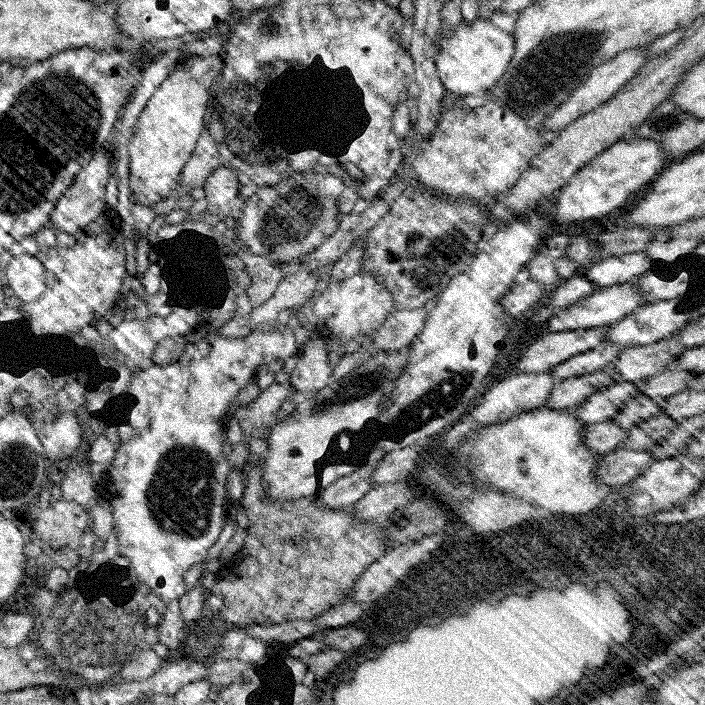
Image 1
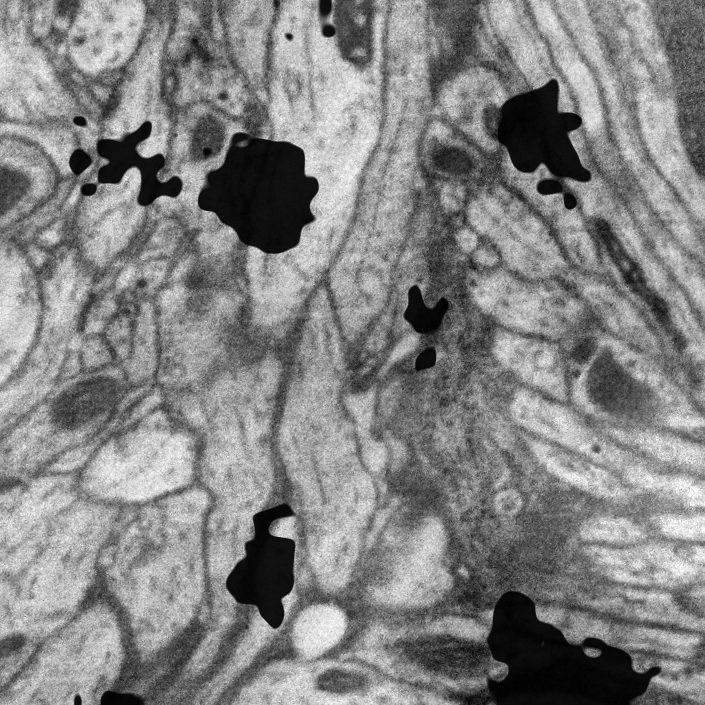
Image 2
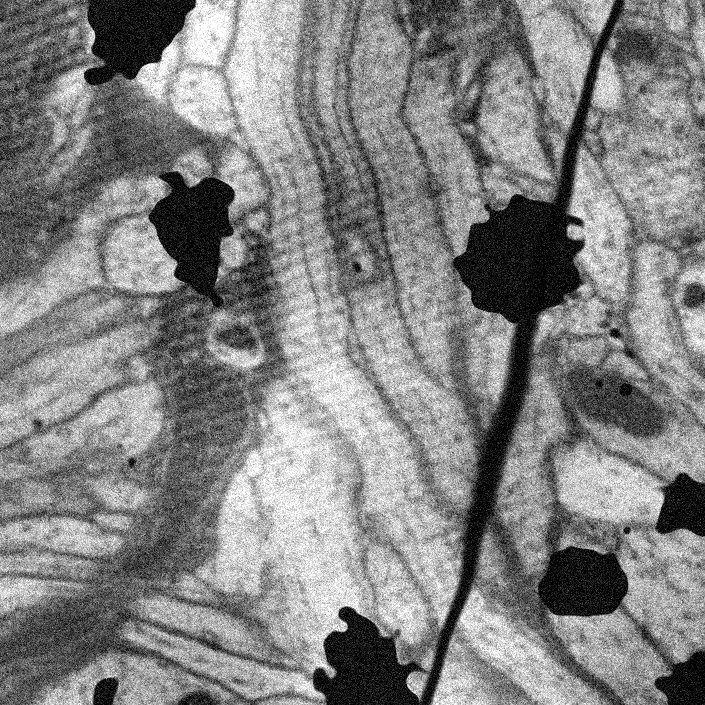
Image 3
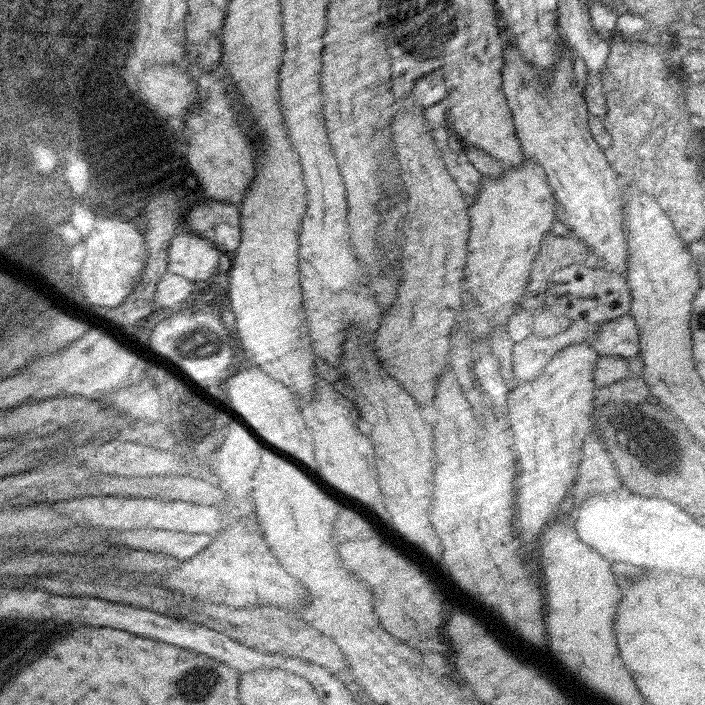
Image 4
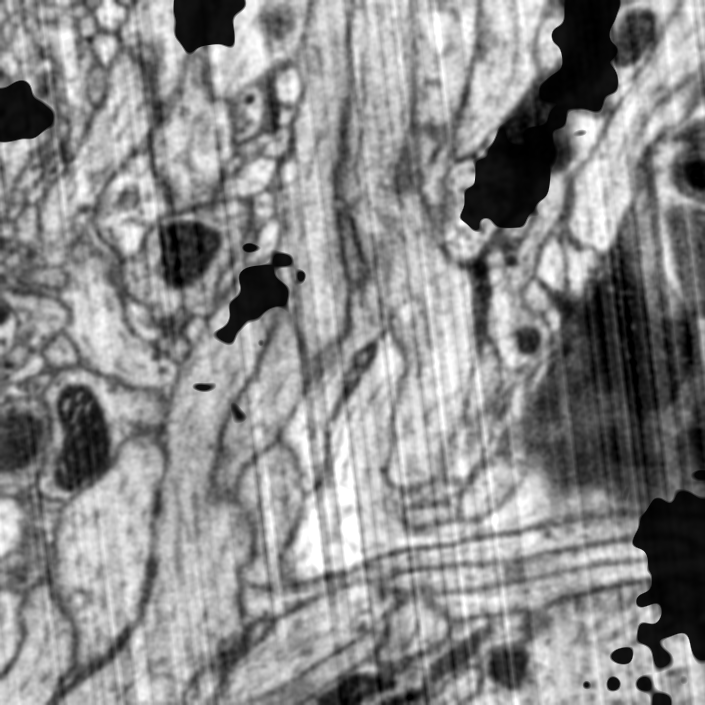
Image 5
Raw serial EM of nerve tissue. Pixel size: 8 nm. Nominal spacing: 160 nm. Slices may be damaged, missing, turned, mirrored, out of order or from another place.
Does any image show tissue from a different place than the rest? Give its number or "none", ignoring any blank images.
1

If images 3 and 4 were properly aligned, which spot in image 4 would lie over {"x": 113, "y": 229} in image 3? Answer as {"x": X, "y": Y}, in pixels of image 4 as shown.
{"x": 95, "y": 247}

